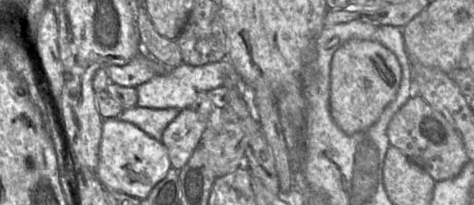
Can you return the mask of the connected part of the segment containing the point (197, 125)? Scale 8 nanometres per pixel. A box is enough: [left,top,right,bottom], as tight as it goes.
[161,108,209,170]

